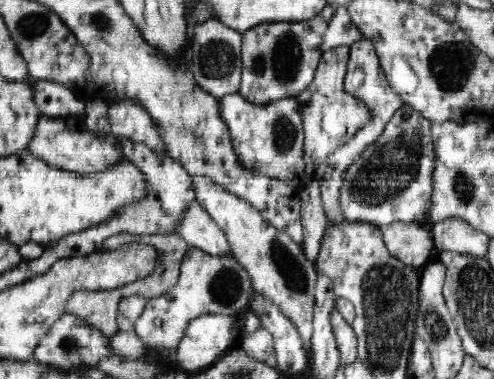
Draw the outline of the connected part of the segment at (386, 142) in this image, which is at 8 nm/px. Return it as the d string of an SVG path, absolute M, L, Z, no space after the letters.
M404 104L395 111L379 138L344 171L339 189L339 208L343 220L381 230L395 221L411 222L429 229L435 169L437 145L433 123L414 107Z

